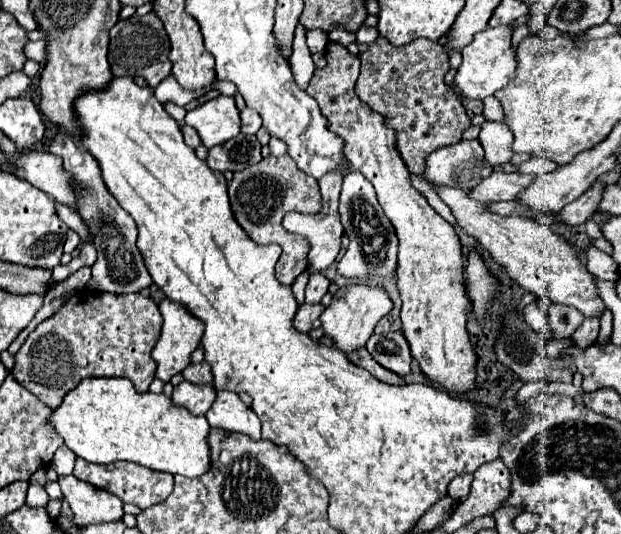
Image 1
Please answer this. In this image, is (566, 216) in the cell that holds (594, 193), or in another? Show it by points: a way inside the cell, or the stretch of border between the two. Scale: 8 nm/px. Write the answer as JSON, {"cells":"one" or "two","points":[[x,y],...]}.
{"cells":"one","points":[[584,208]]}

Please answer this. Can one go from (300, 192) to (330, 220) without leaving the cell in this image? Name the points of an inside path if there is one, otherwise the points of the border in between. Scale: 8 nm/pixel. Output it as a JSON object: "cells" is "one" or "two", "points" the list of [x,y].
{"cells":"two","points":[[285,216],[287,212],[292,211],[302,212],[303,214],[314,214],[321,211],[322,196],[320,193],[318,179]]}

